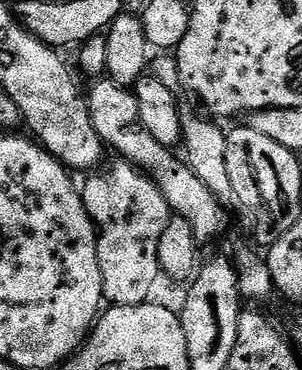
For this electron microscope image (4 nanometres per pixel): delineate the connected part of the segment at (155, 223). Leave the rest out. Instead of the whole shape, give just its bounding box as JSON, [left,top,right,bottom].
[82,159,174,305]

